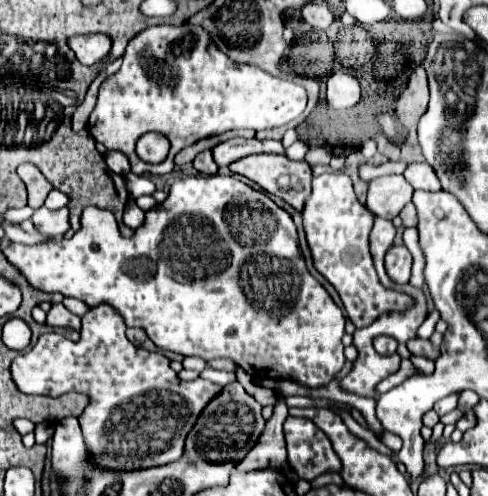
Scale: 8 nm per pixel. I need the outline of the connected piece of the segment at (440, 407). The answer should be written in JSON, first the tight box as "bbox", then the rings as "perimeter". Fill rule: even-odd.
{"bbox":[433,395,459,416],"perimeter":[[[451,395],[451,397],[447,397],[447,399],[441,399],[439,403],[435,403],[433,409],[442,416],[457,407],[457,399],[459,399],[459,395]]]}

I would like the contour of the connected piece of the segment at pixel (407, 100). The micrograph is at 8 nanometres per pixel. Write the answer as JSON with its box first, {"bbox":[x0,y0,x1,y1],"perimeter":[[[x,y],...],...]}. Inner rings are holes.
{"bbox":[395,67,429,141],"perimeter":[[[417,67],[409,81],[405,91],[401,91],[397,105],[395,105],[395,115],[399,123],[409,131],[409,141],[415,141],[415,123],[417,117],[425,113],[427,109],[427,97],[429,97],[429,87],[427,87],[427,77],[423,67]]]}

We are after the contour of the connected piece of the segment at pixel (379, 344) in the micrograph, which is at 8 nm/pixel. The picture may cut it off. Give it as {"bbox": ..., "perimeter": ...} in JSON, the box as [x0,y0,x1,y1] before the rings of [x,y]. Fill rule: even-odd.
{"bbox":[375,335,398,355],"perimeter":[[[381,335],[375,340],[375,349],[381,355],[391,355],[396,352],[398,342],[392,337]]]}

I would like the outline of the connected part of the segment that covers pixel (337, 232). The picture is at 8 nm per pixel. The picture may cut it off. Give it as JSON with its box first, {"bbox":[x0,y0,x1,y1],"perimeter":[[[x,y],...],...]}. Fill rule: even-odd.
{"bbox":[301,173,411,327],"perimeter":[[[325,173],[315,177],[311,197],[307,199],[301,215],[313,265],[337,289],[343,307],[355,327],[367,327],[381,313],[401,311],[411,305],[411,297],[383,289],[379,283],[367,247],[369,231],[373,227],[373,213],[357,201],[351,179],[345,173]]]}

